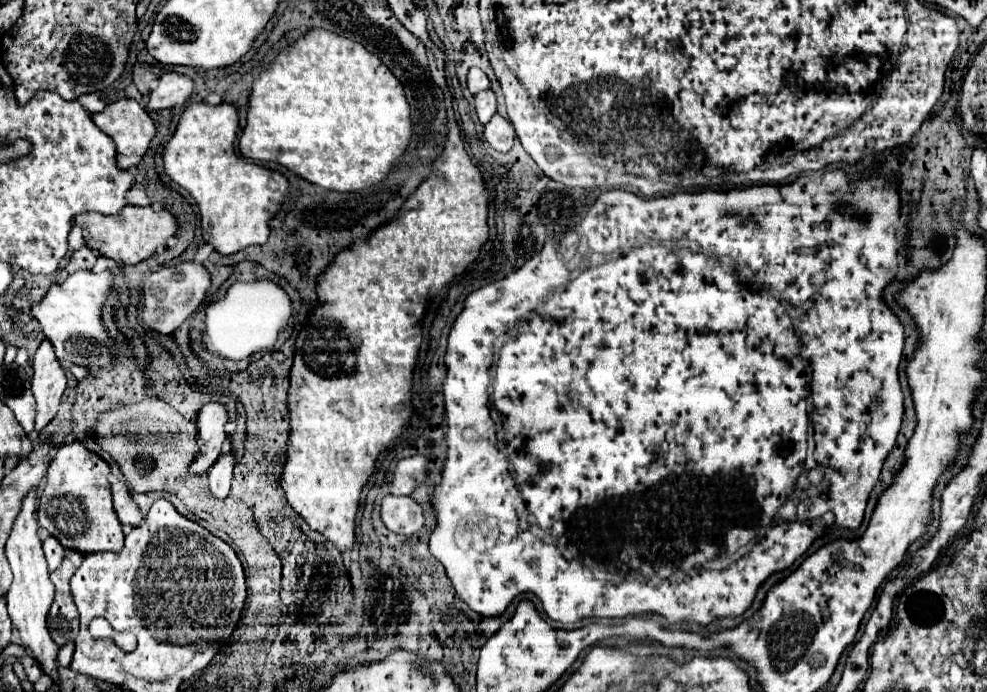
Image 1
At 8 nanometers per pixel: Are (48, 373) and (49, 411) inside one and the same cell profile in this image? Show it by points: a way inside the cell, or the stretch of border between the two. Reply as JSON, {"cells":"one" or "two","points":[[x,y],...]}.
{"cells":"one","points":[[43,407]]}

